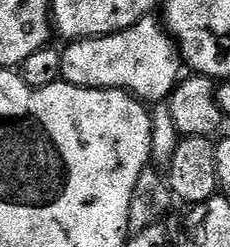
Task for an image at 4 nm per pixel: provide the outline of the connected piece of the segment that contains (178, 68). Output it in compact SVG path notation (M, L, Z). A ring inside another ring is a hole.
M157 16L141 17L132 27L109 33L106 37L88 37L80 41L70 41L62 54L62 80L70 85L85 89L123 89L143 103L165 102L174 92L184 73L184 62L173 37Z

